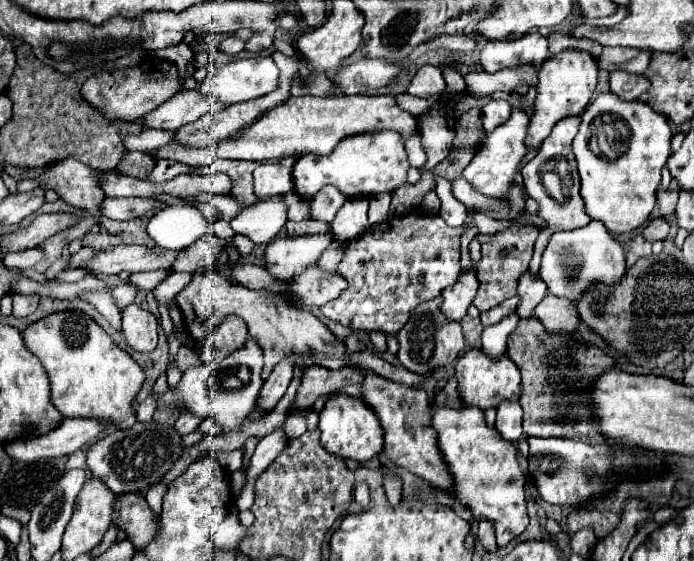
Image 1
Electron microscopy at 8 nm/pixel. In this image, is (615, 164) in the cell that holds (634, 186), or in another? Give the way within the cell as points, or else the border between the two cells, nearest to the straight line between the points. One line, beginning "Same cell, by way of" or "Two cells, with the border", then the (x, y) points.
Same cell, by way of (623, 188)

